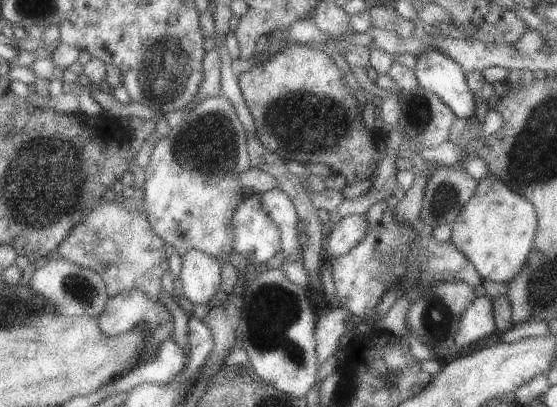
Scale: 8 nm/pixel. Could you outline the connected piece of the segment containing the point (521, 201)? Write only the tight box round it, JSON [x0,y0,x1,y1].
[451,174,537,284]

